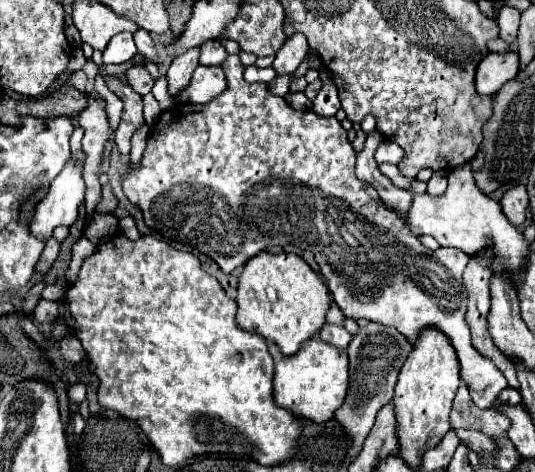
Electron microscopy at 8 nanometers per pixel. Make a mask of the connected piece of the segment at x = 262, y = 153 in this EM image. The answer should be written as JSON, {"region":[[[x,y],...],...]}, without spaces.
{"region":[[[228,55],[224,61],[222,61],[222,69],[226,73],[226,79],[228,79],[228,89],[218,95],[216,99],[212,99],[210,103],[204,103],[204,105],[184,105],[184,103],[176,103],[172,109],[164,111],[160,115],[160,119],[156,121],[156,125],[152,127],[152,133],[150,133],[150,139],[148,139],[148,145],[146,145],[146,151],[144,151],[144,157],[142,157],[142,165],[140,169],[128,169],[126,171],[126,177],[122,181],[122,187],[124,187],[124,193],[126,197],[130,199],[130,203],[138,205],[144,213],[144,223],[158,231],[164,239],[168,241],[178,241],[178,243],[184,243],[184,245],[190,245],[192,249],[208,255],[210,259],[214,259],[218,263],[218,267],[224,271],[224,273],[232,273],[236,267],[244,265],[250,257],[254,257],[256,253],[260,251],[266,251],[268,247],[274,247],[274,245],[296,245],[300,249],[308,249],[314,253],[316,257],[316,263],[320,265],[320,271],[322,271],[322,277],[326,281],[326,287],[332,295],[332,301],[340,307],[340,311],[350,317],[350,319],[368,319],[368,321],[374,321],[374,323],[380,323],[380,325],[386,325],[386,327],[394,327],[398,329],[402,335],[408,337],[408,341],[414,345],[420,337],[420,333],[426,329],[426,327],[436,327],[438,331],[442,331],[448,341],[452,343],[452,347],[456,349],[456,355],[458,355],[458,363],[460,363],[460,377],[464,381],[464,385],[470,389],[470,397],[472,397],[472,403],[478,405],[480,409],[486,409],[494,403],[494,399],[500,395],[500,391],[504,387],[508,387],[506,383],[506,377],[502,375],[500,369],[496,369],[496,365],[492,361],[488,361],[488,357],[480,355],[474,345],[472,345],[472,339],[470,339],[470,329],[468,329],[468,323],[466,323],[466,303],[468,303],[468,297],[464,297],[464,281],[462,281],[462,273],[464,273],[464,267],[466,263],[470,261],[470,257],[466,253],[460,253],[460,249],[436,249],[436,251],[430,251],[426,249],[418,239],[416,235],[412,235],[412,231],[408,229],[408,225],[392,211],[388,211],[376,189],[364,181],[360,181],[356,175],[354,175],[354,165],[356,165],[356,153],[354,153],[354,147],[352,143],[348,141],[346,137],[346,131],[342,129],[342,125],[338,123],[336,117],[322,117],[318,113],[314,113],[312,109],[308,111],[296,111],[292,109],[284,97],[276,97],[268,91],[268,85],[266,83],[246,83],[242,79],[242,73],[244,73],[244,65],[240,63],[240,57],[238,55]]]}

